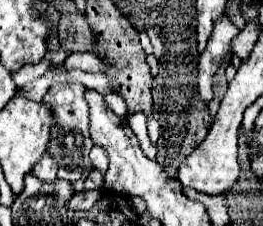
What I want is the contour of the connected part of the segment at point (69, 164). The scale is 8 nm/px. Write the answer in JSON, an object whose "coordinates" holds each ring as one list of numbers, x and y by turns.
{"coordinates":[[55,83,55,85,49,87,49,91,43,97,43,101,51,105,53,115,55,115,55,123,53,123,53,129,51,129,53,139,51,139,47,149,59,165,59,177,67,179,71,183,75,183,77,179,85,179,95,171,95,167,91,165,91,157,89,157,93,141,91,141,91,135,89,135,89,115,87,115,85,91,87,91,85,85]]}

